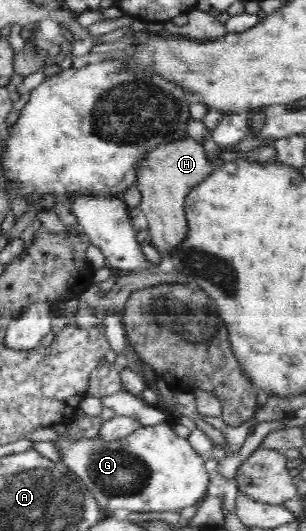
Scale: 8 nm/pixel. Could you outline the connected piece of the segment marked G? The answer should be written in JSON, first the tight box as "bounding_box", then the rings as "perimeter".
{"bounding_box":[58,423,210,513],"perimeter":[[[160,423],[156,426],[140,427],[131,435],[112,441],[104,439],[60,439],[58,441],[62,463],[68,465],[77,477],[82,480],[88,491],[95,495],[101,508],[111,511],[128,509],[138,513],[148,511],[177,511],[183,507],[198,505],[209,491],[210,478],[202,457],[191,447],[188,439],[176,435],[171,423]]]}

